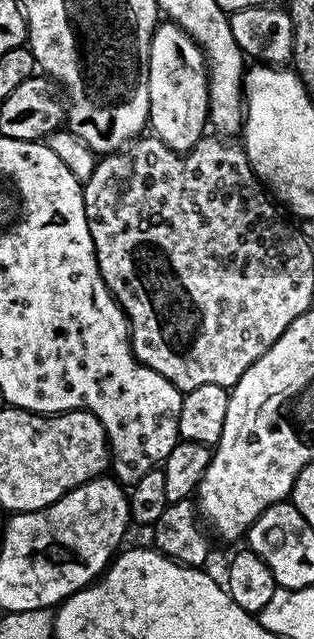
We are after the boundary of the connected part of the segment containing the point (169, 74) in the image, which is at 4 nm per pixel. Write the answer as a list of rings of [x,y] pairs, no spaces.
[[[161,22],[153,32],[147,90],[149,91],[148,127],[152,135],[171,150],[182,154],[189,152],[206,135],[209,124],[209,69],[205,66],[205,54],[201,51],[201,47],[178,24]]]

